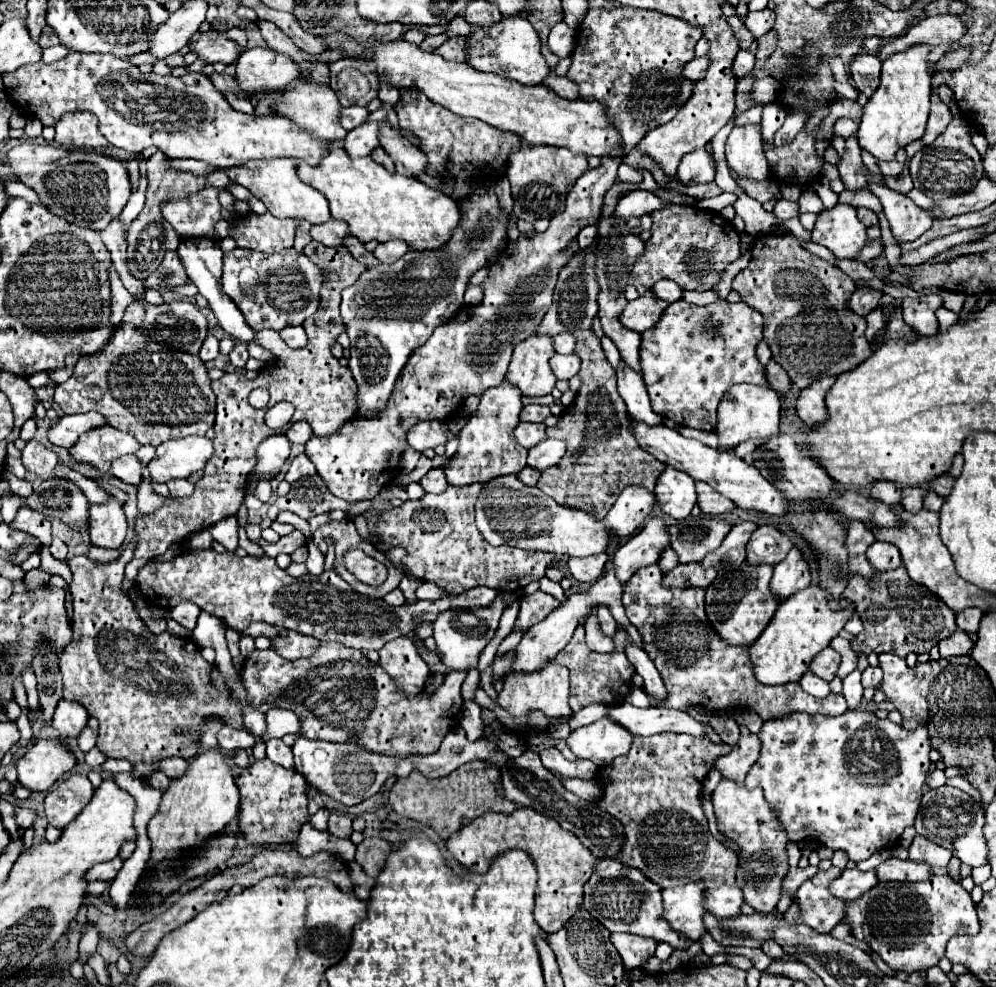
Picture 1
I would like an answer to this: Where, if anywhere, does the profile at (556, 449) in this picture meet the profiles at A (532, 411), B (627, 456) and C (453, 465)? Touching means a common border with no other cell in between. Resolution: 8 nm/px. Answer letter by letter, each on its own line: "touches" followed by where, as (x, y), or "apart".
A: apart
B: touches (563, 453)
C: touches (526, 457)

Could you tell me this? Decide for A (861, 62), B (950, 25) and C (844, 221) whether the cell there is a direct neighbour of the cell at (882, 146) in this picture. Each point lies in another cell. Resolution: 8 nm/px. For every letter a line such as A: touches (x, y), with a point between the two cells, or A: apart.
A: touches (879, 81)
B: touches (912, 46)
C: apart

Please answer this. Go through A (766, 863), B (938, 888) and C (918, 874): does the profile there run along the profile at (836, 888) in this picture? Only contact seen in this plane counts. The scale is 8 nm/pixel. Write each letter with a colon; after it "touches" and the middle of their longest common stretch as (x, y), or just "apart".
A: apart
B: touches (862, 894)
C: touches (876, 875)

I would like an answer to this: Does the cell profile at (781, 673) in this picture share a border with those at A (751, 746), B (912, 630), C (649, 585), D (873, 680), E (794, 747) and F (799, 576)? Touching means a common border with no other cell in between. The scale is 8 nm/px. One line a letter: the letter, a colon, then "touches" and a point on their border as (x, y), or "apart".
A: apart
B: touches (850, 604)
C: touches (766, 684)
D: apart
E: apart
F: touches (795, 593)

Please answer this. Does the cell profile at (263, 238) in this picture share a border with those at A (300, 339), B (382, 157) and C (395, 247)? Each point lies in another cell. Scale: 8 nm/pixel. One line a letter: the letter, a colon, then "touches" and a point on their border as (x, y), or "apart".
A: apart
B: apart
C: apart

